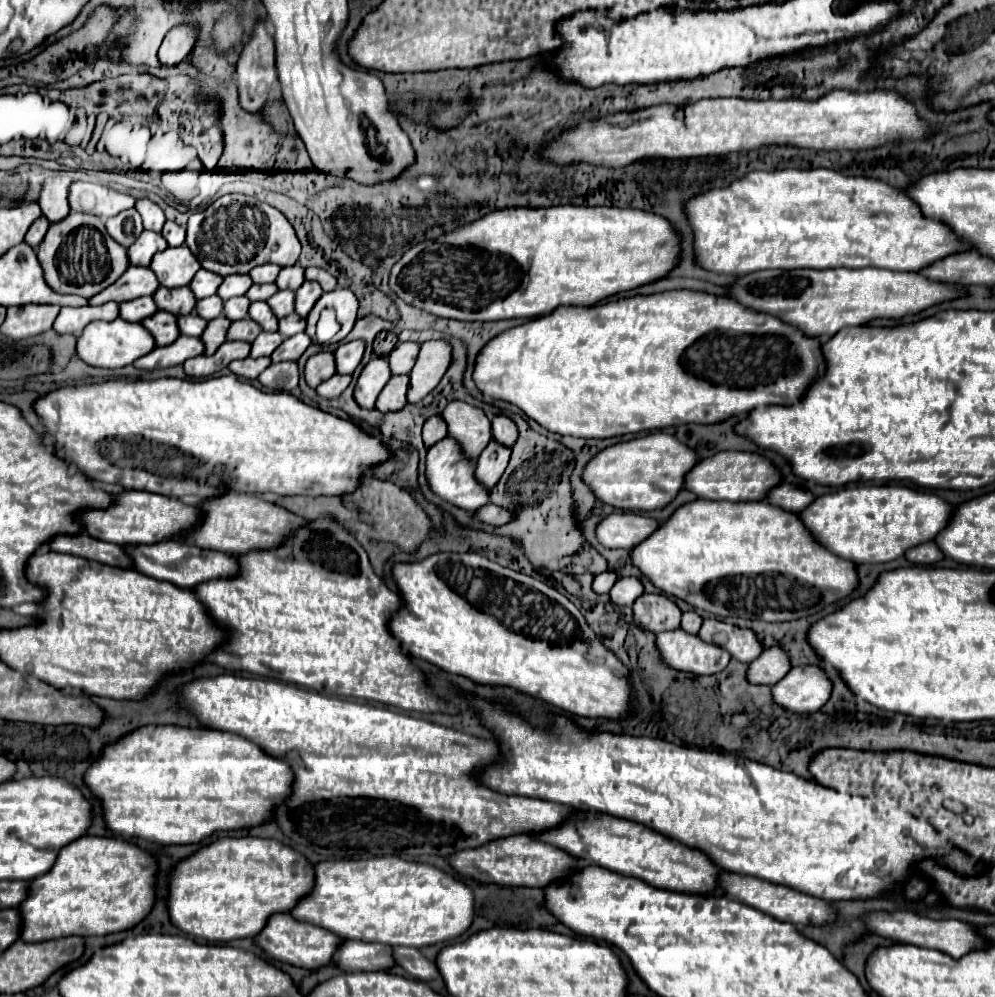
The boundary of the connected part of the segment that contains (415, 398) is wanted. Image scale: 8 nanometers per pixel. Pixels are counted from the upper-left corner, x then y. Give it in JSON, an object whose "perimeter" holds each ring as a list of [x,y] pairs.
{"perimeter":[[[448,340],[424,342],[420,348],[416,366],[410,372],[408,402],[416,404],[426,394],[430,394],[442,380],[450,362],[452,362],[452,344]]]}

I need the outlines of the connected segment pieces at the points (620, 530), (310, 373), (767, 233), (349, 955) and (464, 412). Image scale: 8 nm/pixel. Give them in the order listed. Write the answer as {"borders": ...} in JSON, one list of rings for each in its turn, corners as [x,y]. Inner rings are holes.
{"borders":[[[[620,512],[604,518],[598,528],[596,536],[602,546],[606,548],[634,548],[638,542],[644,542],[652,530],[658,530],[660,522],[648,516],[632,514],[632,512]]],[[[318,352],[318,354],[308,358],[304,376],[306,376],[306,382],[312,388],[316,388],[320,382],[328,380],[334,374],[336,374],[336,364],[334,364],[334,354],[332,352]]],[[[818,168],[818,170],[776,170],[776,172],[750,172],[746,174],[742,180],[732,182],[728,188],[720,188],[720,190],[710,190],[706,194],[700,194],[696,198],[692,198],[686,204],[686,214],[688,220],[694,228],[694,248],[696,248],[696,258],[698,264],[710,272],[718,272],[718,274],[752,274],[754,270],[770,270],[770,268],[780,268],[780,270],[794,270],[794,268],[814,268],[814,270],[826,270],[826,268],[866,268],[866,266],[876,266],[876,268],[890,268],[890,270],[898,270],[898,272],[920,272],[924,266],[930,266],[934,262],[938,262],[938,258],[948,258],[952,254],[958,252],[968,252],[966,250],[966,242],[958,242],[958,238],[954,238],[954,234],[950,234],[950,230],[946,230],[946,226],[942,226],[942,222],[934,222],[930,218],[926,218],[922,214],[922,210],[918,210],[918,206],[914,206],[914,202],[910,202],[910,198],[906,198],[906,194],[902,194],[902,188],[894,188],[882,180],[876,178],[864,178],[864,176],[842,176],[834,170],[826,170],[826,168]]],[[[346,940],[334,954],[334,962],[346,972],[378,972],[394,968],[392,946]]],[[[454,400],[444,408],[442,416],[448,424],[448,434],[460,442],[466,456],[476,460],[492,438],[490,420],[484,410],[462,400]]]]}

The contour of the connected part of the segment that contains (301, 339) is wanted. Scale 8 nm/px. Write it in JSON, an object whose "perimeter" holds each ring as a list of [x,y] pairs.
{"perimeter":[[[306,332],[296,334],[294,338],[286,338],[286,340],[284,340],[276,350],[274,350],[274,354],[272,354],[272,362],[298,360],[298,358],[304,354],[304,350],[308,348],[310,342],[312,342],[312,340],[308,338]]]}

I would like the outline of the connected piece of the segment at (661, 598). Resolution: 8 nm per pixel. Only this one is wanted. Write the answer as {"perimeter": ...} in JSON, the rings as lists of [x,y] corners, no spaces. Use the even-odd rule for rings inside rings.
{"perimeter":[[[642,594],[634,602],[634,620],[650,630],[650,632],[664,632],[674,630],[680,626],[680,608],[664,594]]]}

